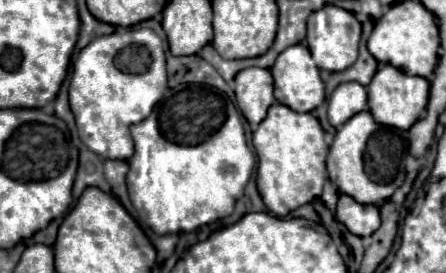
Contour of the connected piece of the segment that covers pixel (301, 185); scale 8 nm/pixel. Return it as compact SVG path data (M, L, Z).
M272 104L252 138L257 158L256 184L266 208L274 216L288 216L292 210L320 198L326 180L324 166L329 146L320 122L310 112L294 112L284 104Z

